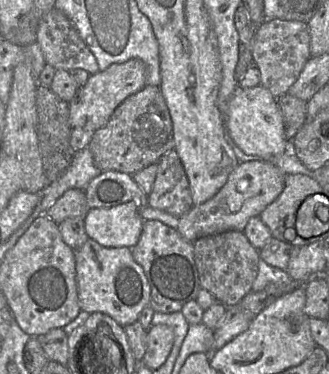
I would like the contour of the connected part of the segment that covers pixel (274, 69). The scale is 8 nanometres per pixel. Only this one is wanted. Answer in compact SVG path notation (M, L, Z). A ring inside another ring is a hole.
M284 19L265 20L255 29L251 52L252 61L260 72L260 85L278 99L288 92L311 57L308 25Z

